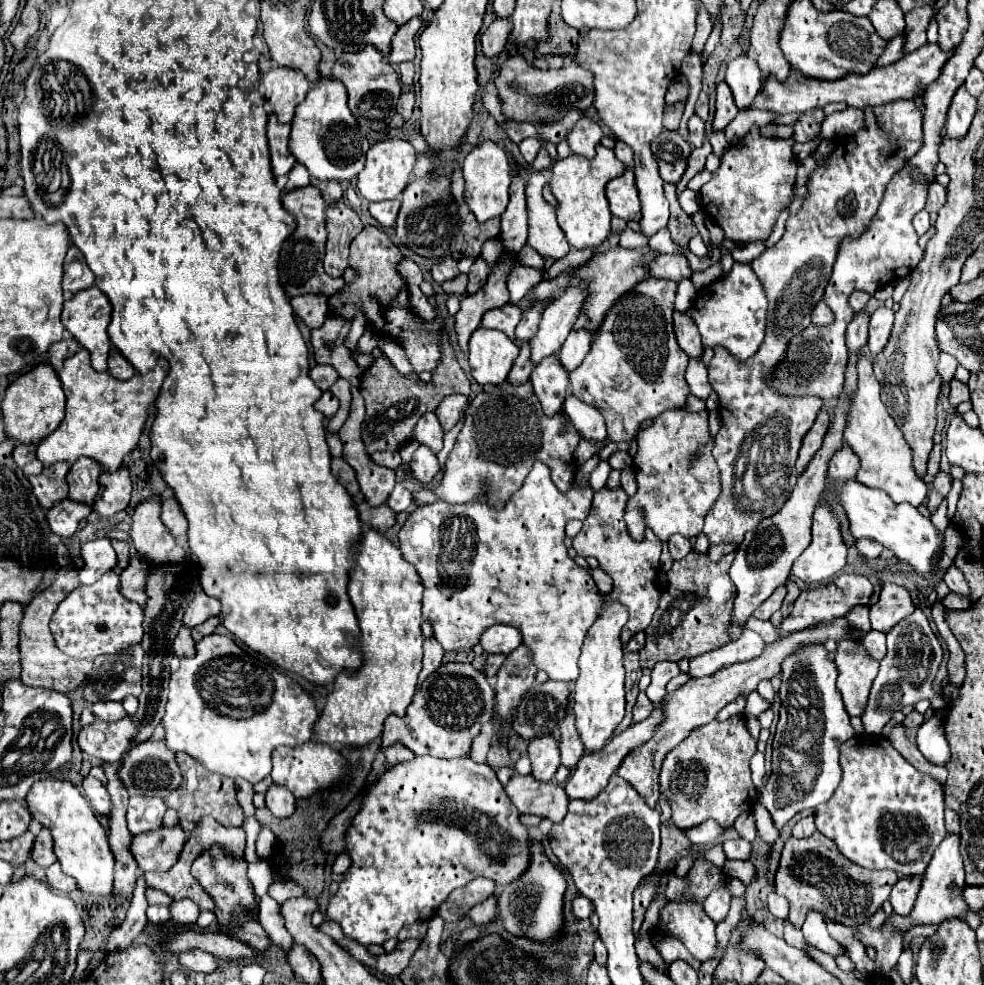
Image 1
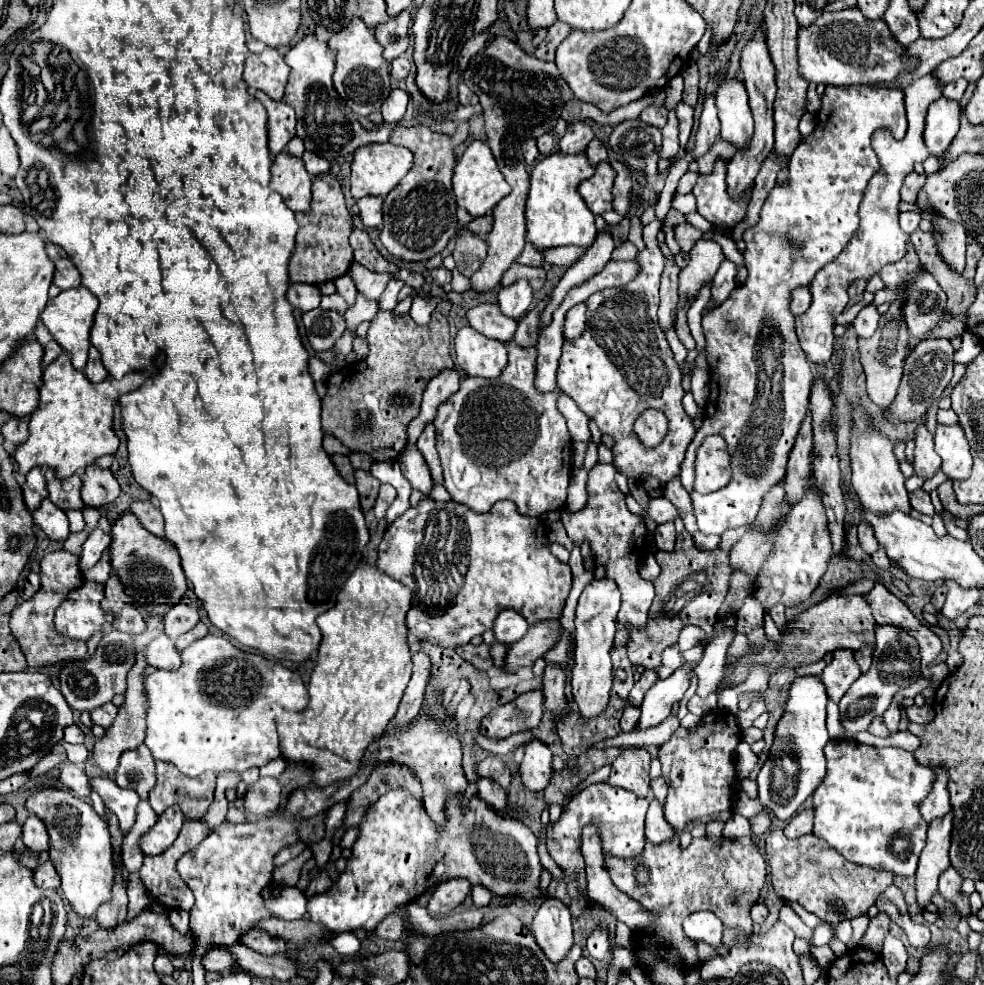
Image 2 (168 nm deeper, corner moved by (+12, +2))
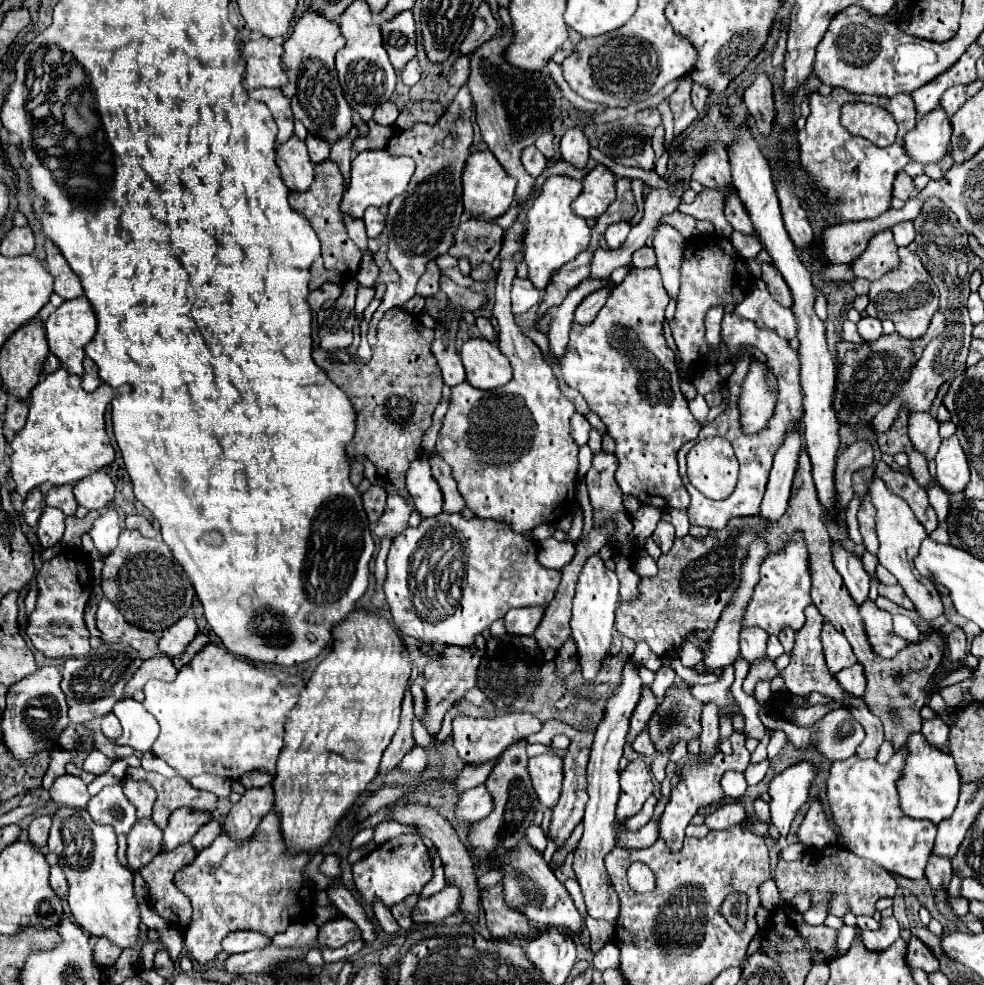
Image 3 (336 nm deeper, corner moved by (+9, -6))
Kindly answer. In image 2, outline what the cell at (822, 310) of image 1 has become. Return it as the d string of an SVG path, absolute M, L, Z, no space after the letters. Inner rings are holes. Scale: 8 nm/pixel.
M806 286L796 288L796 292L792 292L792 304L790 304L792 314L794 314L794 316L800 316L800 314L804 314L808 308L810 308L810 290L808 290Z

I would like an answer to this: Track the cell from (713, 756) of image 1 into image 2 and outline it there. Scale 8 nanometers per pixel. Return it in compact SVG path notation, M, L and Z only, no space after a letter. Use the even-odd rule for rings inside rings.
M730 712L706 714L694 730L678 728L672 738L660 746L658 760L662 764L662 776L668 780L668 798L664 804L664 816L672 828L684 830L688 822L706 822L720 812L728 812L736 798L736 770L734 750L742 740L736 718Z

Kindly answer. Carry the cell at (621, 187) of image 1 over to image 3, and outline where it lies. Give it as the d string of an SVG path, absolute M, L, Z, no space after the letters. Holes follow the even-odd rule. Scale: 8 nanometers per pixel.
M597 164L583 178L583 192L571 204L573 212L581 218L597 218L615 200L615 176L603 164Z

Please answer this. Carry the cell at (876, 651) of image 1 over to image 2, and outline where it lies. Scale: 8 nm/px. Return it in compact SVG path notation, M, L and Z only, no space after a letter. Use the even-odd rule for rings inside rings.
M864 644L864 648L858 648L854 652L854 658L856 658L856 662L858 662L858 666L860 666L862 672L866 672L870 668L870 664L872 664L872 652L874 652L874 648L868 648L868 644Z

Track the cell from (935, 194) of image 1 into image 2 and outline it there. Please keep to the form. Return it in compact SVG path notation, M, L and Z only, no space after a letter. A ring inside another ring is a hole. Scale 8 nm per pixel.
M912 172L902 186L902 202L916 204L916 196L920 194L920 188L924 188L924 184L926 184L926 176Z

